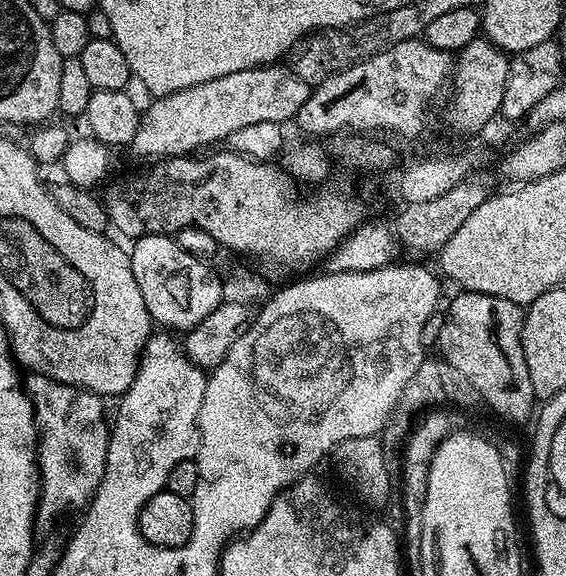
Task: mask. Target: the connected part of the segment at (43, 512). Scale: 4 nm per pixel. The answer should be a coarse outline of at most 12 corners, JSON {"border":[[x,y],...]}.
{"border":[[46,376],[36,523],[84,509],[105,476],[102,397]]}

